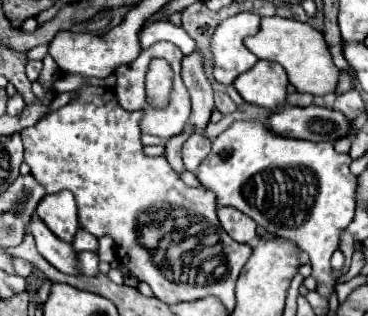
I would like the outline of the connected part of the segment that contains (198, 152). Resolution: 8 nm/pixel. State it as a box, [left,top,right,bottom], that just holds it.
[183,132,211,172]

